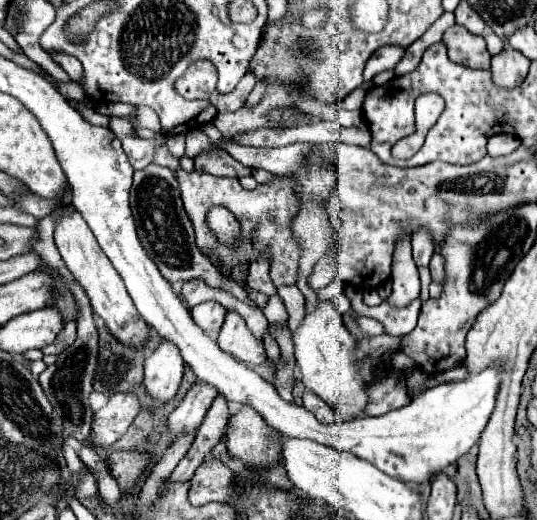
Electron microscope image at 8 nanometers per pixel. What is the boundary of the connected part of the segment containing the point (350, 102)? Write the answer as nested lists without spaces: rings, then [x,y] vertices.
[[[359,86],[355,88],[355,92],[351,92],[349,96],[345,96],[341,102],[338,103],[339,108],[345,110],[355,110],[355,108],[361,108],[361,98],[365,98],[365,86]]]

